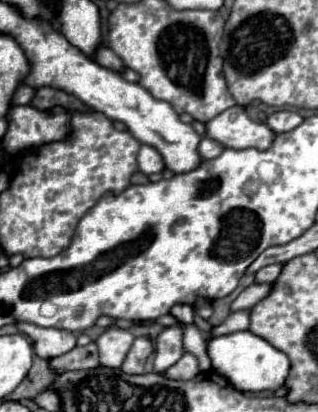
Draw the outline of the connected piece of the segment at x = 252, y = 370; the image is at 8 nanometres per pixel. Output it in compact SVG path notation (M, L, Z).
M232 332L226 336L212 338L208 342L208 356L212 360L212 368L226 376L234 388L240 392L260 392L260 390L278 390L284 386L288 372L290 372L290 360L284 352L276 350L272 344L268 344L264 338L252 334L252 332Z

